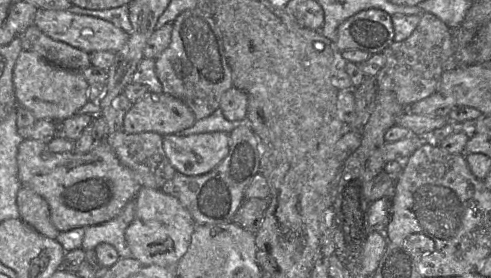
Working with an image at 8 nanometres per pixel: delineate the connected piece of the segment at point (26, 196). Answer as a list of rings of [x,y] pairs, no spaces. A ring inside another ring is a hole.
[[[21,186],[16,197],[20,219],[39,234],[55,239],[59,231],[51,222],[46,200],[32,189]]]

